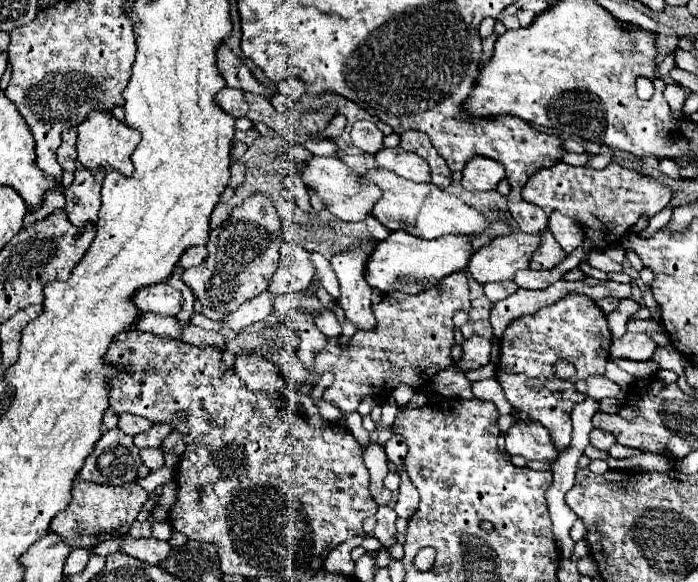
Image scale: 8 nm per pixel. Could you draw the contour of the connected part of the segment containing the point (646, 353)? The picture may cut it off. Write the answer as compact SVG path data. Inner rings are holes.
M624 334L618 340L612 340L610 358L628 358L628 360L650 360L656 350L656 342L648 334Z

